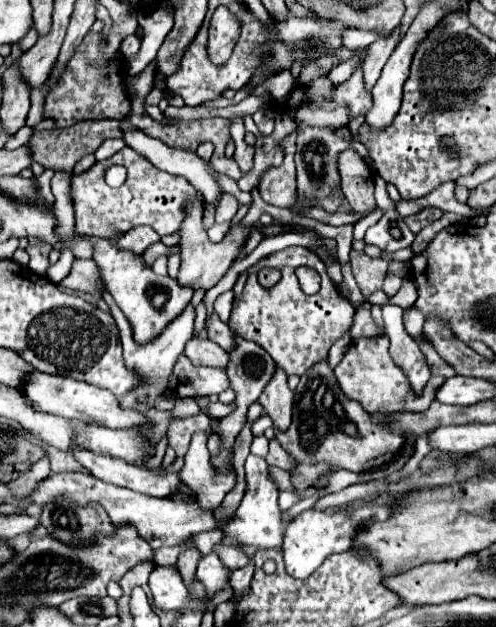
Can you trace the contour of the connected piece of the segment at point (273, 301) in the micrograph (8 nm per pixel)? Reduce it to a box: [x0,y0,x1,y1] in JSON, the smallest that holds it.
[229,246,355,376]

